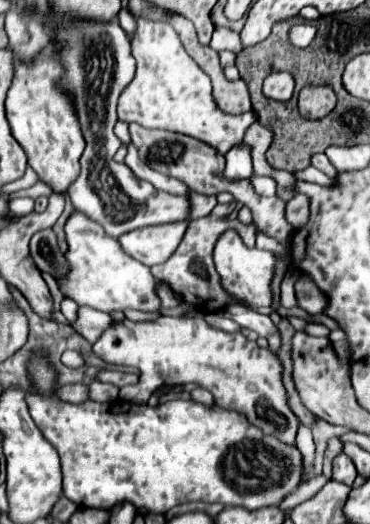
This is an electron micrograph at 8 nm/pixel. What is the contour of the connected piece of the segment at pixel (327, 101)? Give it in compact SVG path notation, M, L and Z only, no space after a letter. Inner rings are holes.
M304 87L298 97L298 107L306 119L322 119L336 105L336 95L330 87Z

